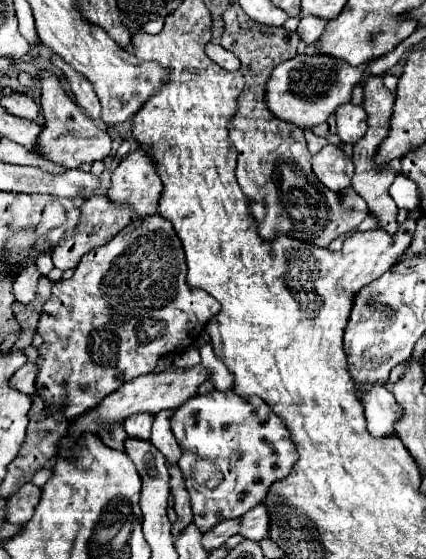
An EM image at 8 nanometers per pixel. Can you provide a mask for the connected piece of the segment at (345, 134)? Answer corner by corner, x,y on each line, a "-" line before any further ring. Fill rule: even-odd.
343,103
335,109
335,117
337,117
337,135
341,137
343,143
357,143
357,139
365,135
367,113
361,105

